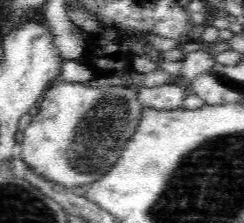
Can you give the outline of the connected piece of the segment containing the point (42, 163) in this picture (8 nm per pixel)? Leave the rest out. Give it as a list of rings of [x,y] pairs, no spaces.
[[[58,81],[40,101],[36,119],[23,131],[17,155],[36,175],[71,190],[98,181],[117,163],[142,117],[138,92],[110,85],[90,89],[84,83]]]

